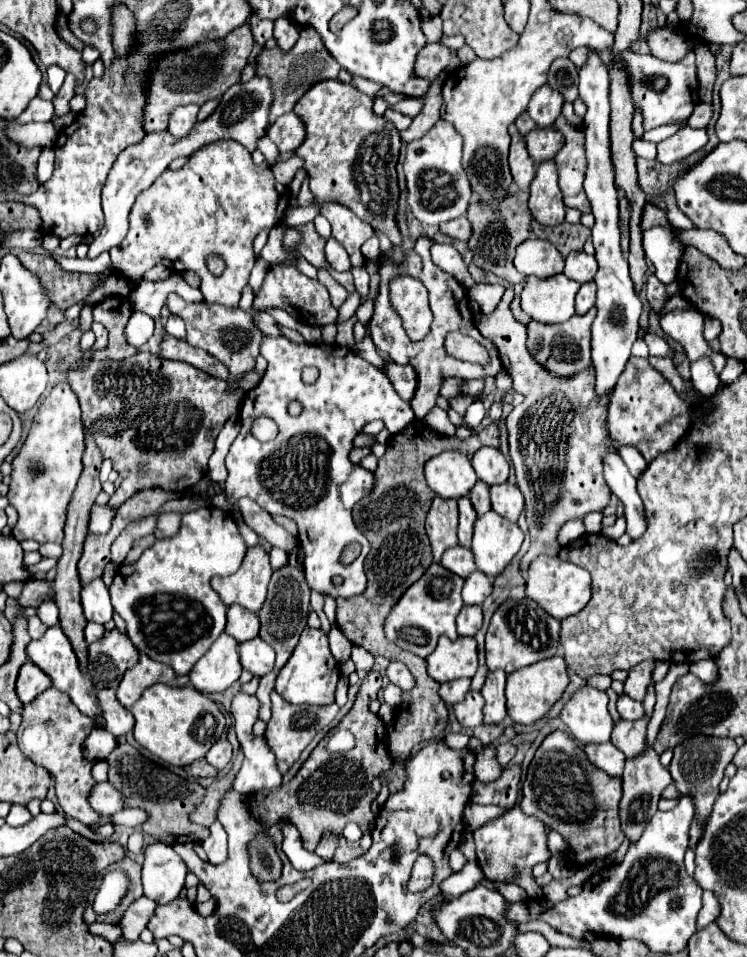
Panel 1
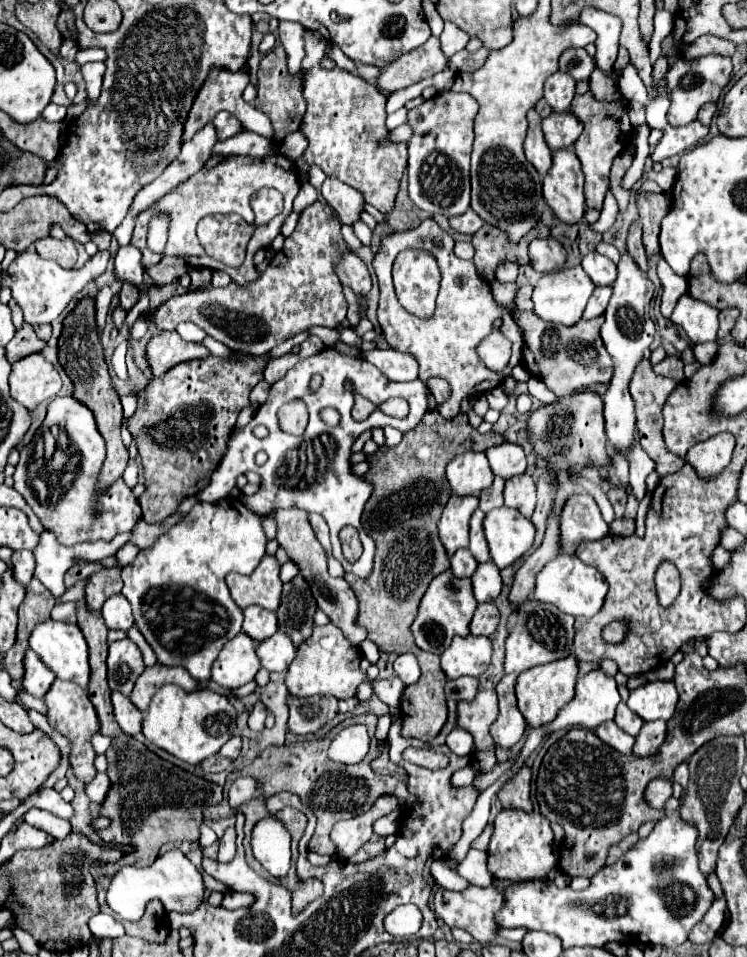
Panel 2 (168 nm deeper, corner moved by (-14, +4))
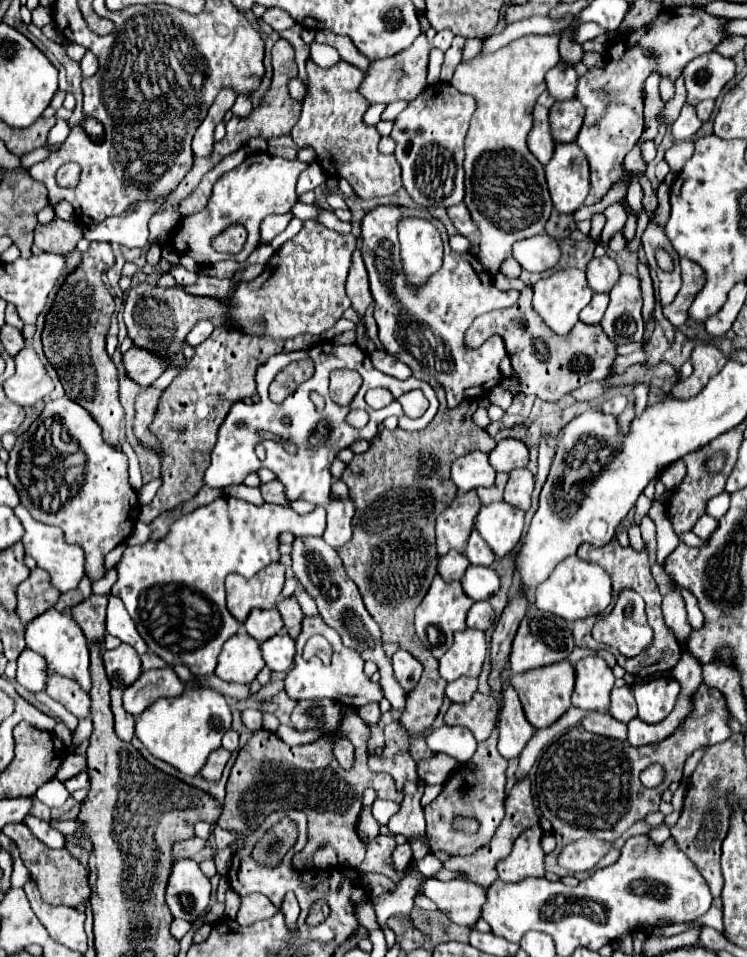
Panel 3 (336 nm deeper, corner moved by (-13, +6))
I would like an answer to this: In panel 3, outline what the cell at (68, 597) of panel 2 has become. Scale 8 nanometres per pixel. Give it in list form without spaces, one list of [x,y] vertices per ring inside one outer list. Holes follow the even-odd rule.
[[[123,542],[115,547],[109,554],[107,554],[107,556],[105,557],[105,567],[107,568],[107,570],[116,566],[117,562],[119,562],[123,552],[127,547],[128,544],[126,542]]]

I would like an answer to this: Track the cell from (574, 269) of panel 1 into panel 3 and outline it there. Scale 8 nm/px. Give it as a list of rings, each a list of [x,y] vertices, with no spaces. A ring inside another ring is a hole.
[[[609,256],[593,258],[587,266],[587,282],[593,292],[611,292],[619,276],[621,272],[617,268],[617,262]]]

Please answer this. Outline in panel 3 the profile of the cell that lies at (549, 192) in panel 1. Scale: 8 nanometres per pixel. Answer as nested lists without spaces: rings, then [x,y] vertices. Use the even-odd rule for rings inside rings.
[[[575,142],[557,144],[545,174],[553,206],[563,214],[573,214],[589,194],[589,162],[583,150]]]

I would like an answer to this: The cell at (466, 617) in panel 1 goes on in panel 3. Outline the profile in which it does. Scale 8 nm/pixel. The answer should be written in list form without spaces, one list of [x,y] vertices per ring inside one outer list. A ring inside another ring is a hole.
[[[475,602],[467,612],[467,626],[475,630],[487,630],[495,620],[495,612],[489,602]]]

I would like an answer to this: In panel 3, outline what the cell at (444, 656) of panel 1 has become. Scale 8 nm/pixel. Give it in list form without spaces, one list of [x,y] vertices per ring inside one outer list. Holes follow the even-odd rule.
[[[467,628],[455,634],[451,650],[439,660],[441,678],[453,682],[461,676],[479,676],[483,660],[487,656],[487,642],[481,630]]]

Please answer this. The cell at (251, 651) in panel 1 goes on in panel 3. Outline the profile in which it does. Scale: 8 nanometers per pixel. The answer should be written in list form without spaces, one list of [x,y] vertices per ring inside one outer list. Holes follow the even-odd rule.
[[[277,634],[261,644],[265,664],[273,672],[285,672],[293,664],[295,656],[295,640],[289,638],[289,634]]]

